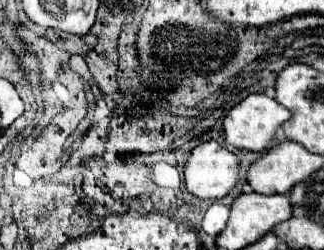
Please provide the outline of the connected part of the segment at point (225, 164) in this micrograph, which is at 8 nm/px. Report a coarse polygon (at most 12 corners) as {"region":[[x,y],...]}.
{"region":[[209,140],[191,150],[189,194],[219,200],[237,184],[239,162]]}

